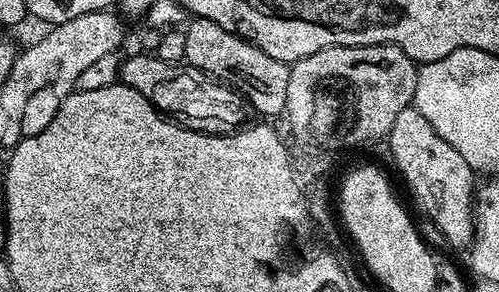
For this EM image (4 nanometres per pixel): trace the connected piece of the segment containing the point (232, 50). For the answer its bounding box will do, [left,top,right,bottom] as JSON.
[184,18,290,118]

